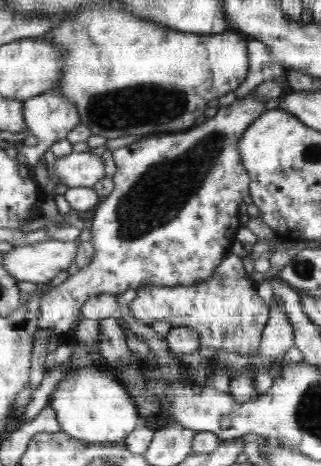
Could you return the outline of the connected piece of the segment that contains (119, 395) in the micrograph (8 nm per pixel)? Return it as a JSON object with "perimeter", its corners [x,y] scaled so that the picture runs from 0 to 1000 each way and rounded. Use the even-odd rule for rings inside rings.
{"perimeter":[[[305,781],[243,790],[227,788],[215,794],[209,809],[187,818],[162,848],[165,865],[159,876],[174,884],[190,914],[190,929],[206,929],[218,933],[218,940],[243,942],[255,948],[324,953],[383,948],[442,908],[427,871],[402,839],[374,818],[349,813],[343,800],[318,800],[315,785]]]}

